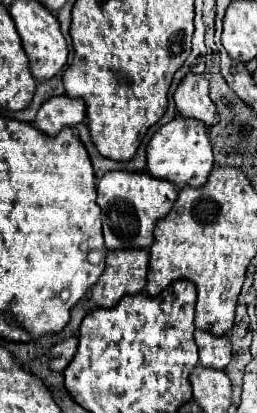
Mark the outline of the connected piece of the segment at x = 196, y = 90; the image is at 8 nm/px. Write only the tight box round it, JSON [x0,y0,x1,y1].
[175,75,219,127]

